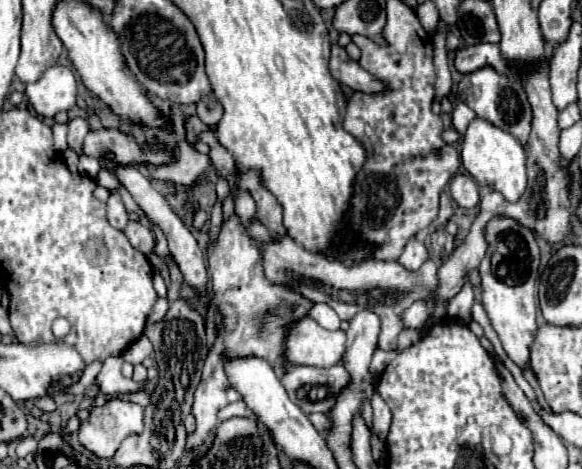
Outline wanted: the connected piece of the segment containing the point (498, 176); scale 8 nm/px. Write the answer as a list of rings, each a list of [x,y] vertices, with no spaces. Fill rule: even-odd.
[[[483,119],[471,121],[467,127],[467,133],[463,137],[461,159],[463,159],[463,167],[479,181],[479,185],[499,191],[507,201],[515,203],[525,193],[525,187],[527,187],[525,149],[519,145],[519,141],[515,137],[501,131],[499,127],[487,123]]]

